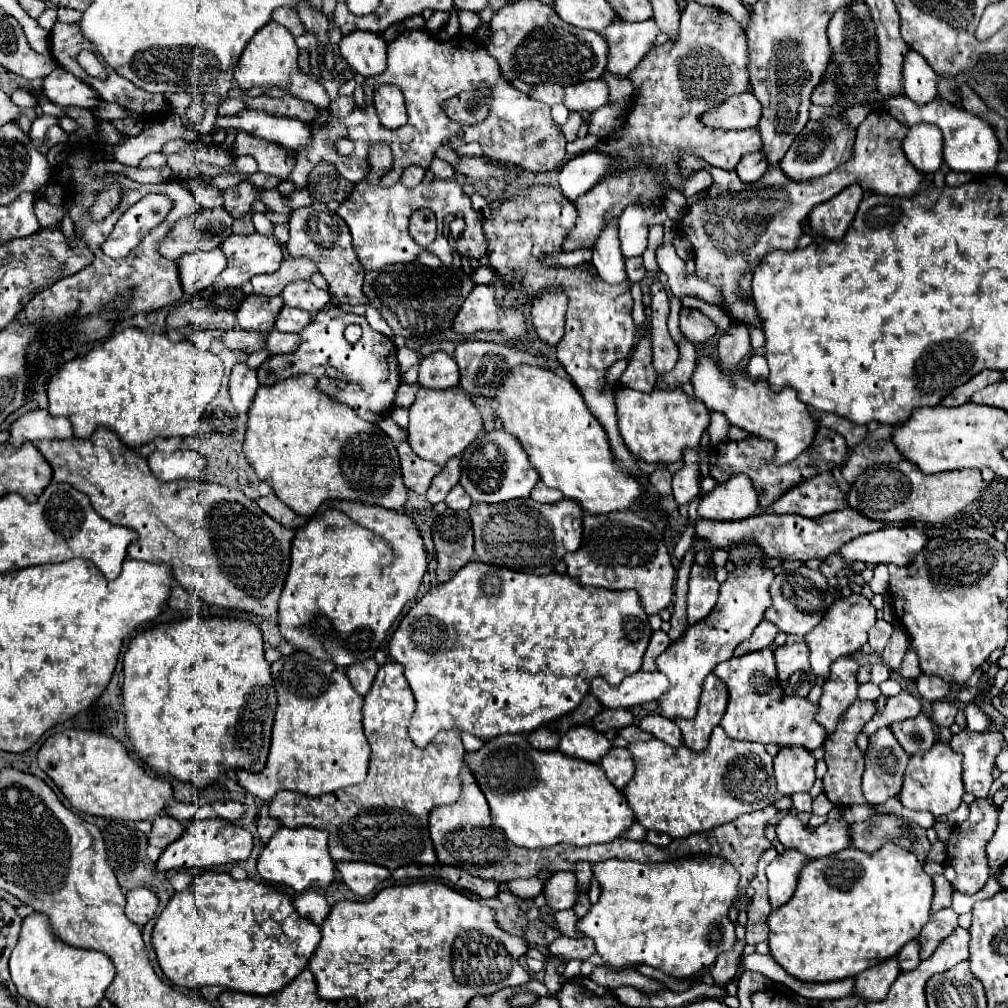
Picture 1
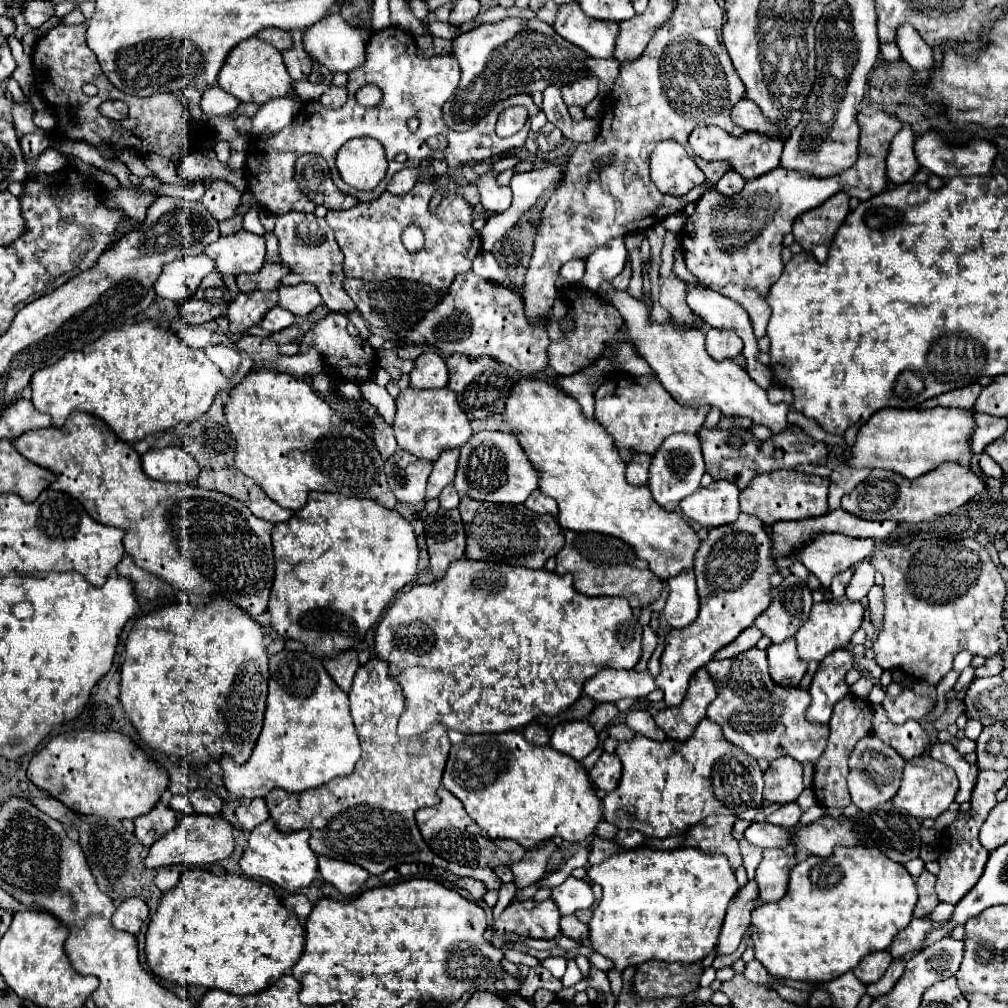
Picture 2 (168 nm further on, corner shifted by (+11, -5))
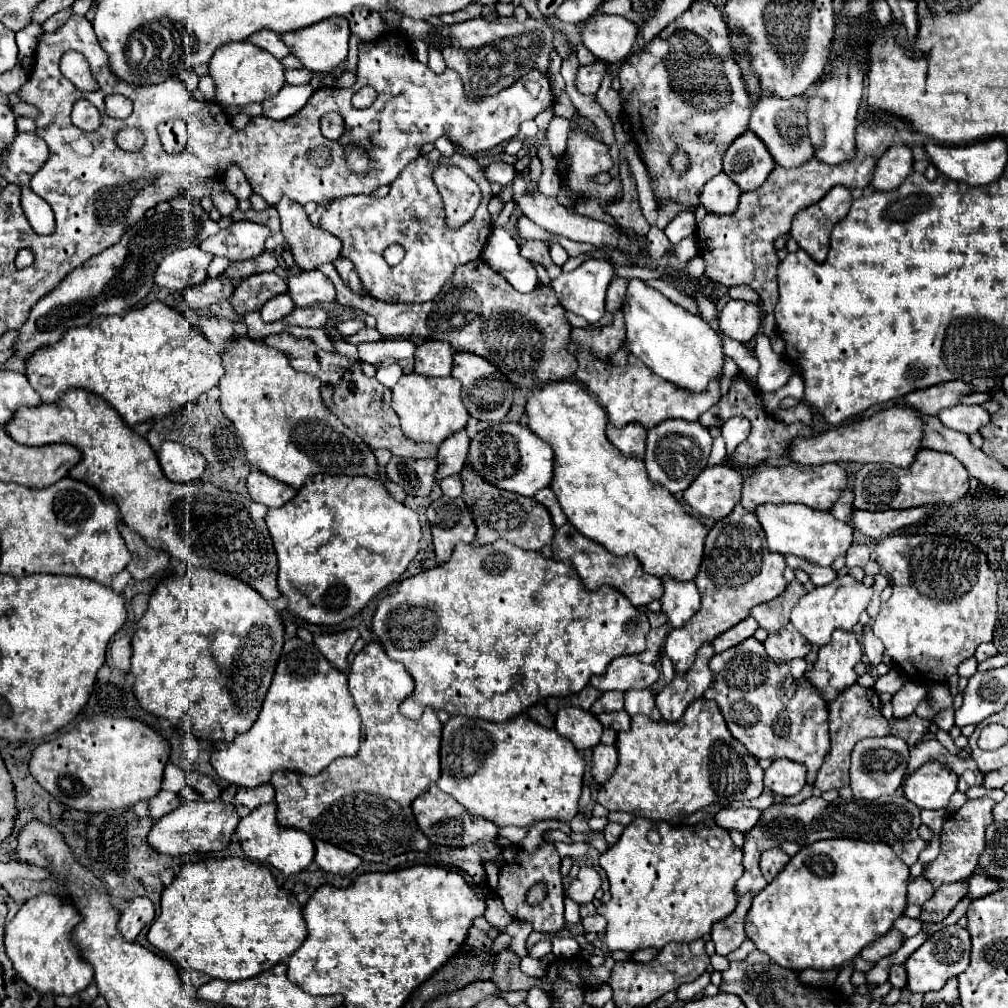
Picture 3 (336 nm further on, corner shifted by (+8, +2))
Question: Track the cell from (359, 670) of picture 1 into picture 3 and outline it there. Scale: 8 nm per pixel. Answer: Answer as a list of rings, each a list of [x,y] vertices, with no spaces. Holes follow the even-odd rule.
[[[349,629],[343,633],[321,633],[321,635],[315,635],[315,645],[335,669],[347,673],[349,671],[347,657],[357,639],[359,639],[359,633],[355,629]]]

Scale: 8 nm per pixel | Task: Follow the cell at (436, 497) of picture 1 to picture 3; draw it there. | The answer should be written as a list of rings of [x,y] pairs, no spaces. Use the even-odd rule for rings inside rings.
[[[457,431],[455,435],[451,435],[449,439],[445,439],[439,445],[439,453],[437,453],[437,481],[449,477],[449,475],[459,475],[461,469],[465,467],[465,459],[467,459],[467,451],[469,451],[469,437],[465,431]]]

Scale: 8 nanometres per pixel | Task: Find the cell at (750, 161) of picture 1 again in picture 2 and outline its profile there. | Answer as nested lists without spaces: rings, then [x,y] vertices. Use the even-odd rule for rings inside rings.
[[[728,170],[714,186],[722,196],[734,196],[744,188],[744,180],[742,176],[738,176],[734,170]]]

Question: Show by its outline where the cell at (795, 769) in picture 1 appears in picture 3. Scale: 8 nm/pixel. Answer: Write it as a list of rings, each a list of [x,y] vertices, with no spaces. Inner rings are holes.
[[[791,759],[773,761],[765,771],[765,787],[769,787],[779,797],[797,795],[805,787],[803,763],[793,763]]]

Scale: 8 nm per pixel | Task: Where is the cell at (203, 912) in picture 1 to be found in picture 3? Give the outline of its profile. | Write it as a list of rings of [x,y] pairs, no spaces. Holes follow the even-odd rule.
[[[241,857],[207,859],[184,865],[161,895],[161,915],[151,925],[147,939],[167,959],[183,969],[201,971],[213,979],[243,981],[269,971],[289,957],[305,941],[307,927],[301,905],[293,893],[281,889],[265,863],[253,863]]]

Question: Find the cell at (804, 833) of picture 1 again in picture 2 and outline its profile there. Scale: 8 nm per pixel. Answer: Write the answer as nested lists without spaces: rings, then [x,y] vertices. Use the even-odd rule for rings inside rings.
[[[752,822],[746,832],[744,838],[760,848],[788,848],[790,842],[790,832],[782,826],[770,824],[770,822]]]

